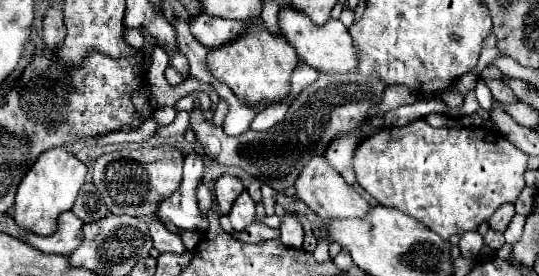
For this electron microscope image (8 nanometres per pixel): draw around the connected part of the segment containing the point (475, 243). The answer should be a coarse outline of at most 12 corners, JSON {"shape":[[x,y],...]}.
{"shape":[[467,232],[459,242],[461,256],[477,260],[483,236]]}

